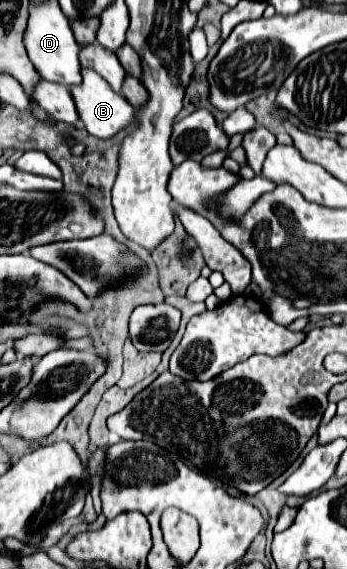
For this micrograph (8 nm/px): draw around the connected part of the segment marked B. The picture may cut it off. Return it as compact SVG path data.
M82 68L82 84L76 84L70 88L70 94L74 96L74 104L78 108L78 116L84 122L86 130L96 138L110 138L118 130L126 128L134 120L134 108L126 102L126 98L110 88L102 76L98 76L94 70Z

